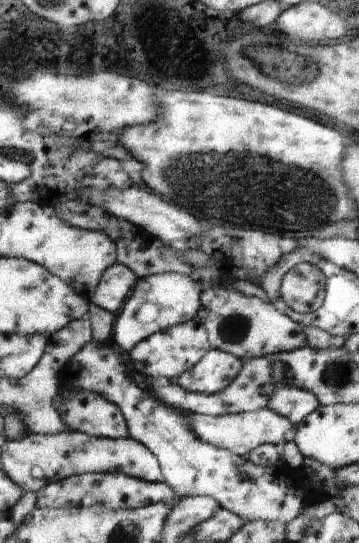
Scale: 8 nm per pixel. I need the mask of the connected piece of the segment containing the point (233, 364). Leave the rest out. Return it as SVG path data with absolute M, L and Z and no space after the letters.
M210 349L192 369L184 371L176 382L186 391L218 394L234 382L244 362L230 352Z

